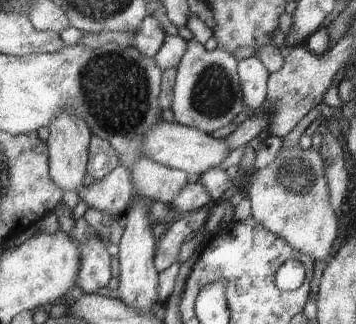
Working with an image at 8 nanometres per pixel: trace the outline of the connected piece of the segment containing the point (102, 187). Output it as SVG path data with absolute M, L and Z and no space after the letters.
M119 164L96 183L80 187L77 195L90 208L102 210L112 217L123 217L134 196L132 176Z

